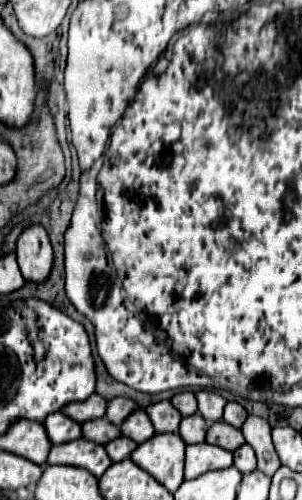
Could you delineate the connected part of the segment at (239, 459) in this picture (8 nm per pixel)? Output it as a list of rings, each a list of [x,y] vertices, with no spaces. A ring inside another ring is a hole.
[[[243,444],[239,446],[235,452],[233,452],[233,466],[241,472],[241,474],[247,474],[247,472],[253,472],[257,468],[257,462],[255,462],[255,452],[249,444]]]

